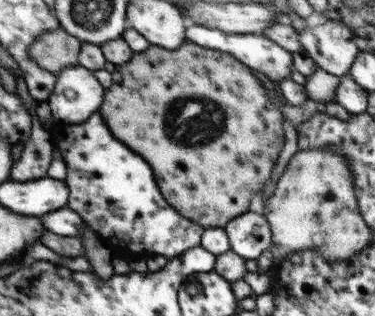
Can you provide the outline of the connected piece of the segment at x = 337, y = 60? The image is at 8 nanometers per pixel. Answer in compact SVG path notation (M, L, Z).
M327 20L321 25L304 27L297 33L302 54L327 73L341 77L351 71L359 46L344 22Z

